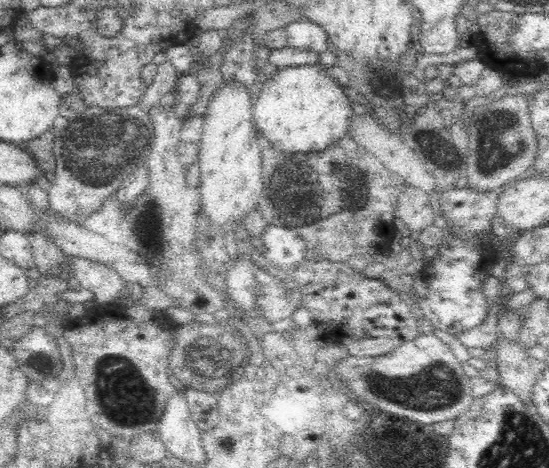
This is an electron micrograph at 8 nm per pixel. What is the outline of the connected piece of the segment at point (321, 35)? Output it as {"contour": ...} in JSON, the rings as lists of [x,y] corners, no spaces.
{"contour":[[[299,19],[284,27],[288,34],[288,46],[293,49],[314,51],[329,58],[330,48],[326,31],[320,25]]]}

